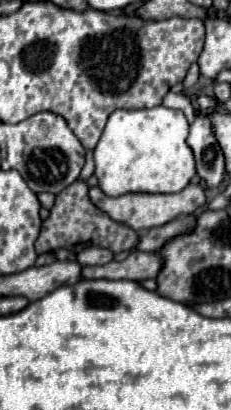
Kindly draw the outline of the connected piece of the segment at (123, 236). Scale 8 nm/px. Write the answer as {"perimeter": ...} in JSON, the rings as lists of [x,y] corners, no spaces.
{"perimeter":[[[77,180],[69,188],[65,188],[63,192],[57,194],[51,214],[43,222],[41,234],[35,242],[37,254],[59,250],[59,248],[79,252],[79,250],[83,250],[83,246],[101,246],[101,248],[113,250],[115,254],[121,254],[121,252],[129,252],[137,244],[137,232],[127,228],[125,224],[111,220],[105,212],[95,208],[87,196],[87,190],[89,190],[89,186],[81,180]]]}

